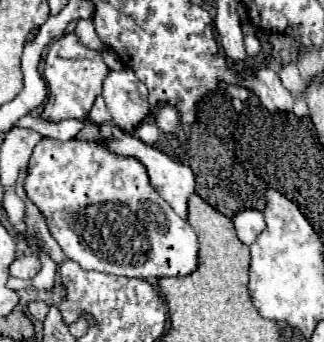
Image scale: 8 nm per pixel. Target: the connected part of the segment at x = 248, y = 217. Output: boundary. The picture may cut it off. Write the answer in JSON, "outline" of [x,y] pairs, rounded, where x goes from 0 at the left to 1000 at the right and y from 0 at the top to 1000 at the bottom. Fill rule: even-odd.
{"outline":[[[784,611],[741,617],[716,646],[722,646],[741,705],[759,716],[778,716],[796,699],[796,687],[821,670],[821,646],[815,646],[809,617],[784,617]]]}

